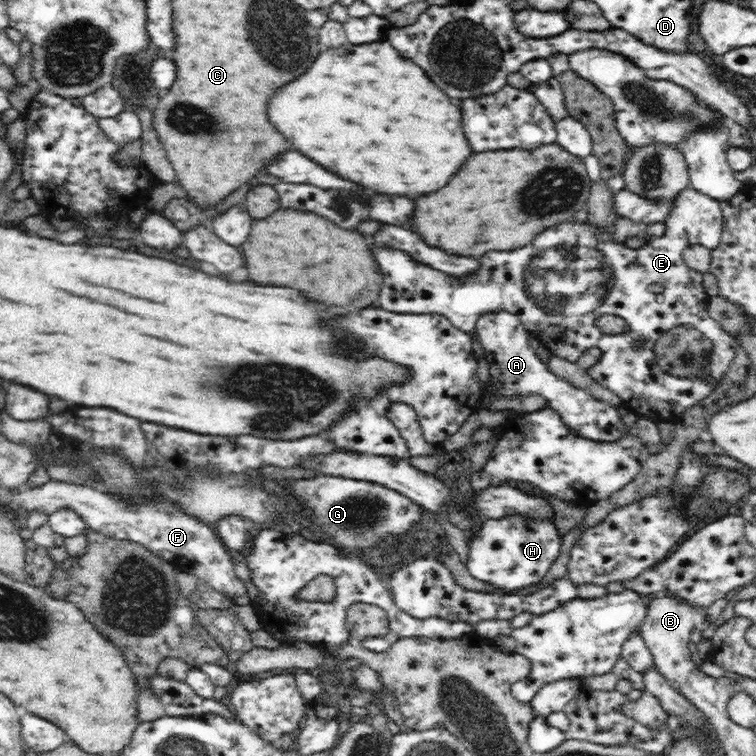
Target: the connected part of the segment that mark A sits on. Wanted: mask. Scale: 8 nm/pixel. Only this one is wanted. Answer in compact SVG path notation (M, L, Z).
M508 310L486 312L478 316L475 330L487 355L491 378L501 384L495 396L512 396L512 394L544 396L548 406L560 414L571 431L584 438L616 442L628 435L634 435L639 439L635 434L635 426L628 426L622 422L616 411L617 407L592 396L589 390L578 388L548 370L547 364L538 358L528 344L528 338L532 334L524 328L514 313Z

